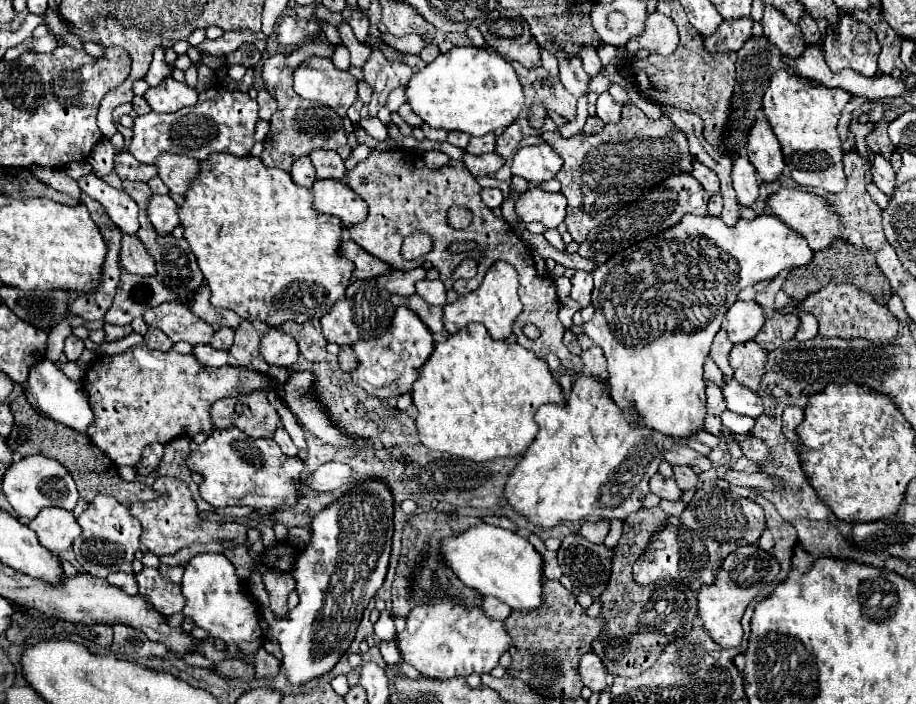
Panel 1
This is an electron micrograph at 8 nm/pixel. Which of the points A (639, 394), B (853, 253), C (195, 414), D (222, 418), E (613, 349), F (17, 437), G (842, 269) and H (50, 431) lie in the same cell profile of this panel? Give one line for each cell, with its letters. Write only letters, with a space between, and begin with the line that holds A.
A E
B G
C
D
F H

